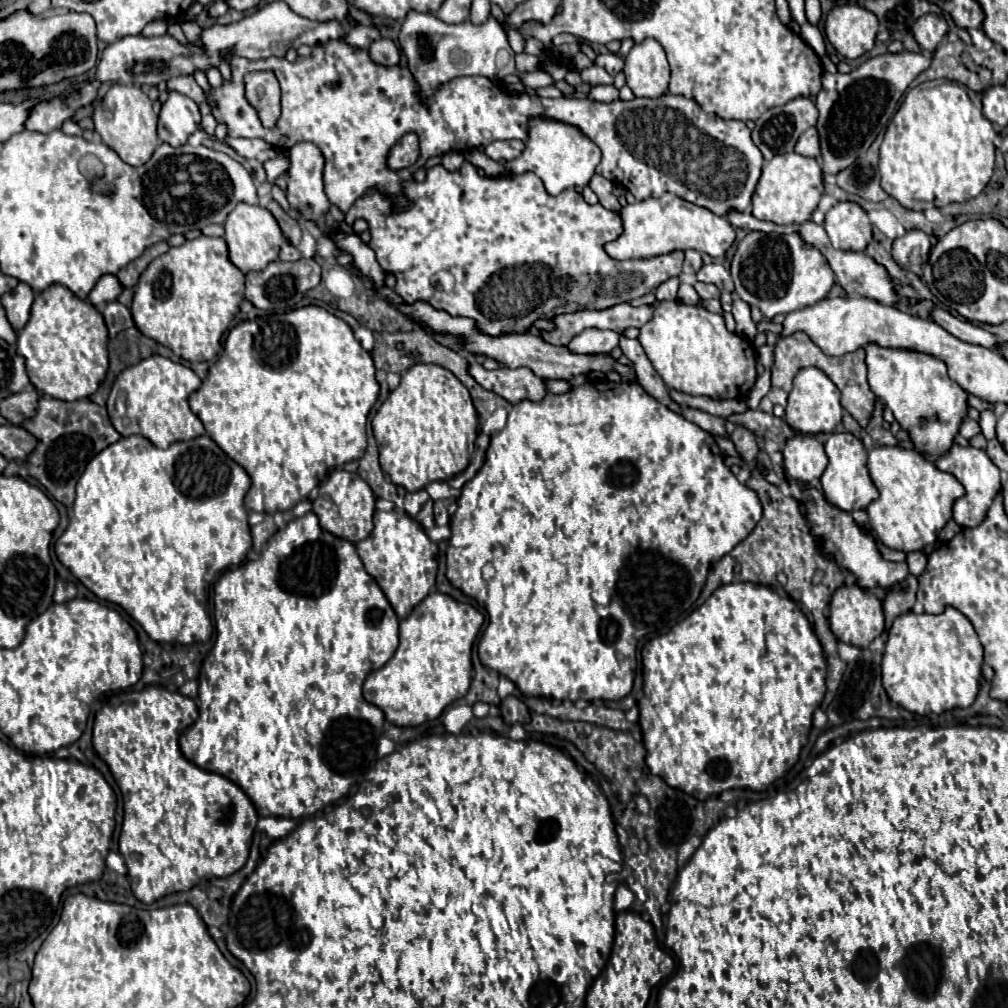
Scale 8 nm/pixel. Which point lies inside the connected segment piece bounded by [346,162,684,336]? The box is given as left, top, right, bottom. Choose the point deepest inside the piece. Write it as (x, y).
(486, 232)

